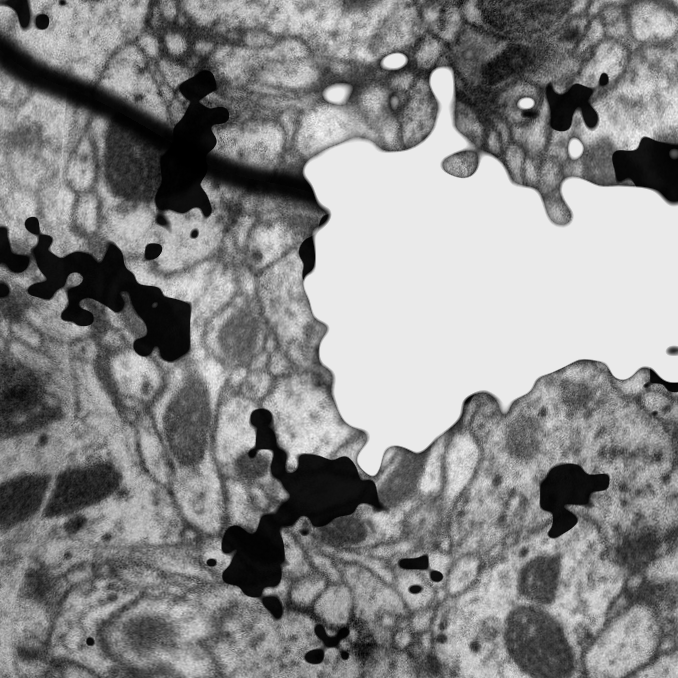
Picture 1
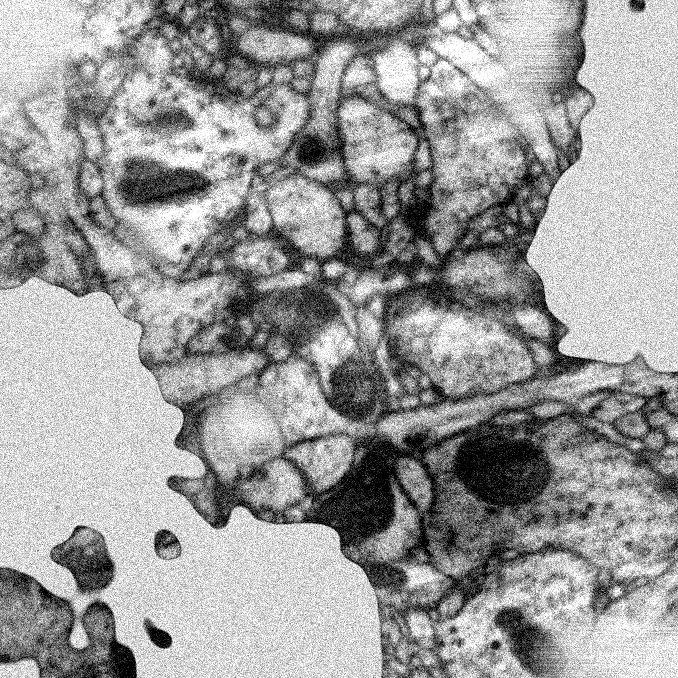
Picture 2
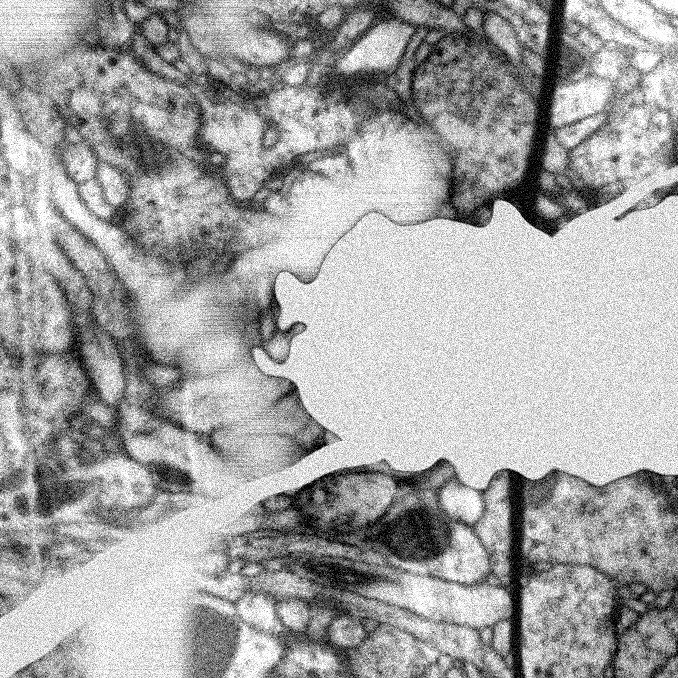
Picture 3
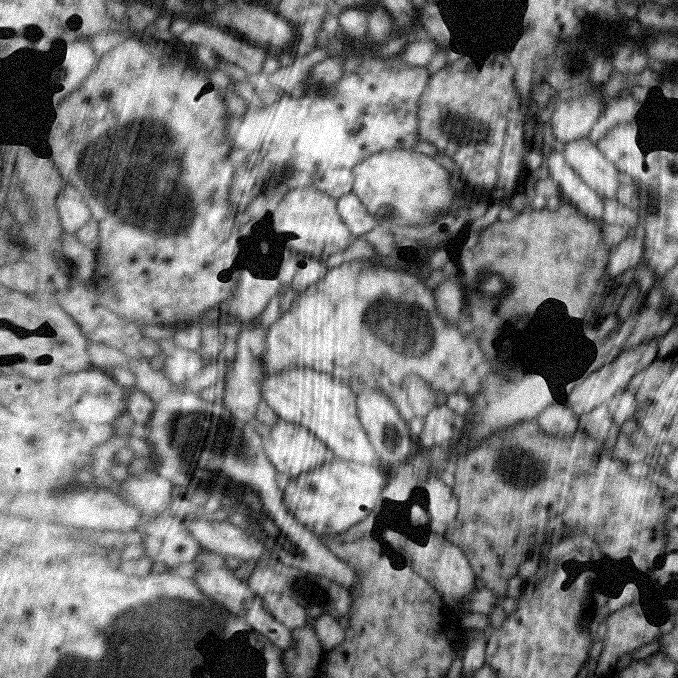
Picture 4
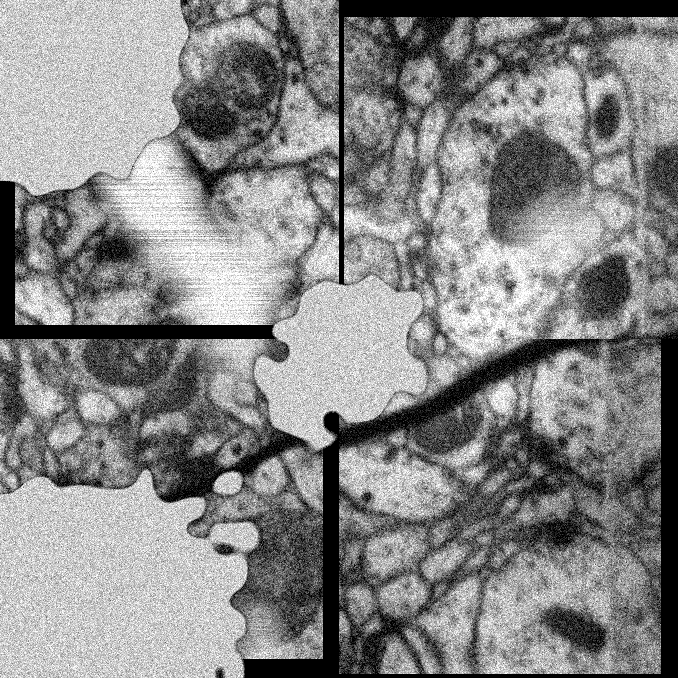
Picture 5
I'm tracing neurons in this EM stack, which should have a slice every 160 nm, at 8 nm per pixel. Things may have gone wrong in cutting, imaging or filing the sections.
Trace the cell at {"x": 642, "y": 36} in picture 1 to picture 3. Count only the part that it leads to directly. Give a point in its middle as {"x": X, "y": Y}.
{"x": 653, "y": 25}

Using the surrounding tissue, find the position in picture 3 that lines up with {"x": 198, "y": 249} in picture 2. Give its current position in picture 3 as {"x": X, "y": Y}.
{"x": 213, "y": 233}

